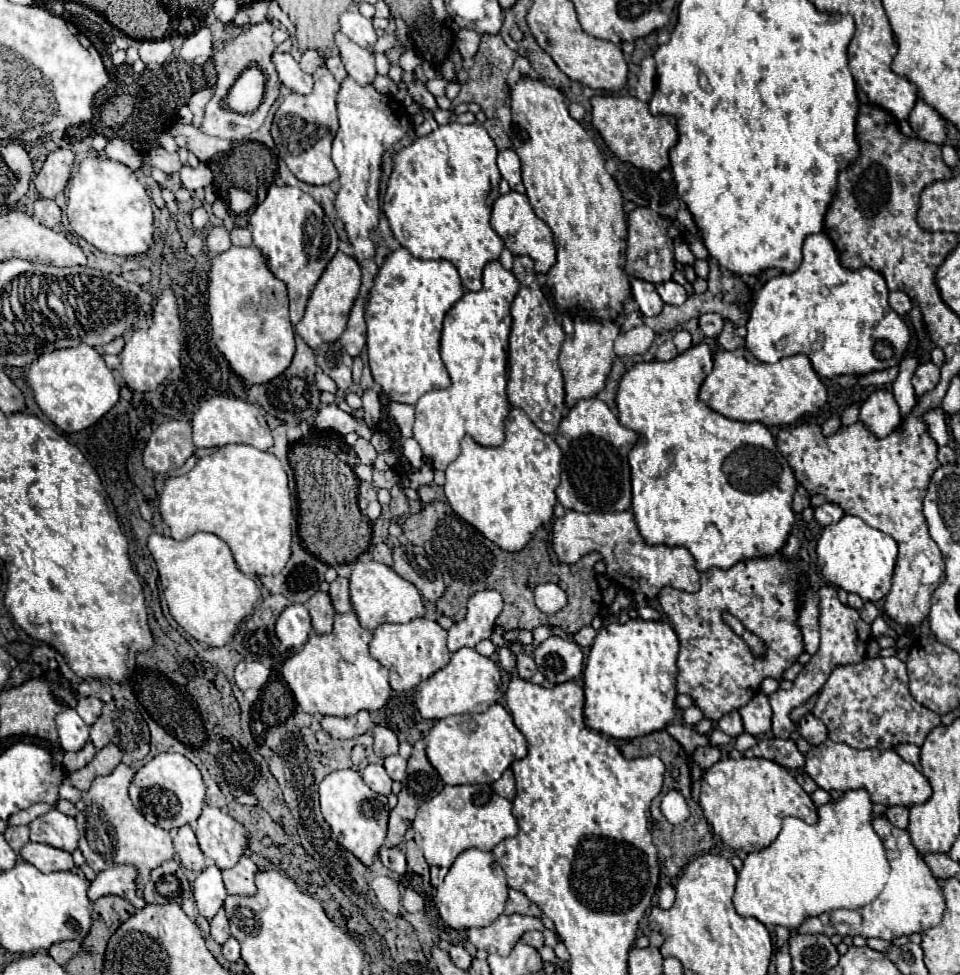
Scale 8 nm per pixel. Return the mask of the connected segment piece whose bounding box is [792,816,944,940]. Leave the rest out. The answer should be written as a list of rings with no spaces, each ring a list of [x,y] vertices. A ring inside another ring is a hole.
[[[876,816],[872,820],[874,832],[880,836],[890,862],[890,878],[876,900],[858,910],[834,910],[808,918],[804,924],[792,930],[792,934],[826,934],[826,936],[862,936],[862,938],[882,938],[896,940],[900,936],[910,936],[922,932],[924,928],[936,926],[944,912],[944,896],[938,880],[932,876],[930,868],[914,848],[910,834],[892,826],[886,816]]]

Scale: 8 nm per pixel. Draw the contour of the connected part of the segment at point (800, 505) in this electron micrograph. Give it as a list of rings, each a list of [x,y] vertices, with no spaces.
[[[800,486],[794,494],[794,512],[802,512],[810,504],[810,494]]]

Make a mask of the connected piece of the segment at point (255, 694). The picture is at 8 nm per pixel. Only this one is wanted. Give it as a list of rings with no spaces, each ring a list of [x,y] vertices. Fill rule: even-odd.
[[[242,660],[236,666],[236,684],[238,688],[244,692],[246,699],[254,703],[261,693],[261,690],[268,682],[270,676],[270,669],[266,668],[262,662],[246,662]]]

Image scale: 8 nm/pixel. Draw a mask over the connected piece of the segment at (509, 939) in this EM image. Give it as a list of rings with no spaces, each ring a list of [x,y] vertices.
[[[502,914],[498,916],[490,926],[484,928],[470,928],[468,930],[468,940],[478,948],[486,952],[494,952],[500,956],[510,954],[510,950],[520,942],[522,934],[530,930],[543,931],[544,924],[540,918],[526,918],[522,914]]]

